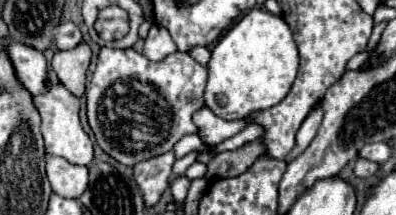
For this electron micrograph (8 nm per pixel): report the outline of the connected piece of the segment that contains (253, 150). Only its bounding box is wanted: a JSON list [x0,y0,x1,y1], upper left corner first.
[207,139,267,179]

